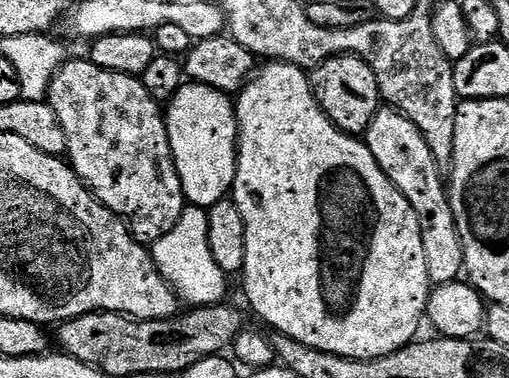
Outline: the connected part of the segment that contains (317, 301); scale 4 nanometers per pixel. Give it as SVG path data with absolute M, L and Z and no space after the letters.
M275 61L261 66L244 84L244 90L235 96L234 106L238 138L236 176L230 198L238 205L238 213L242 213L242 221L246 225L246 261L242 280L244 279L244 295L248 298L253 313L262 322L269 323L273 332L294 341L302 341L302 345L310 345L322 353L332 353L346 359L377 359L408 346L417 338L416 330L420 327L420 319L422 323L425 318L430 294L426 249L422 249L422 229L418 225L418 213L410 209L410 201L406 201L400 190L384 176L367 143L341 131L328 120L328 115L321 110L320 103L316 100L305 68Z

